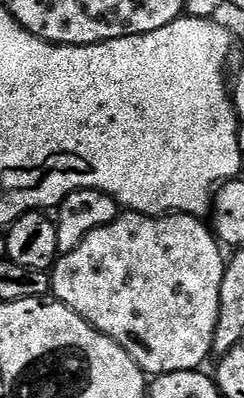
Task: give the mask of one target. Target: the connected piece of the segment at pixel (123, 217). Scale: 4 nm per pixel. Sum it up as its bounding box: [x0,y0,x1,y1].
[50,212,226,376]

